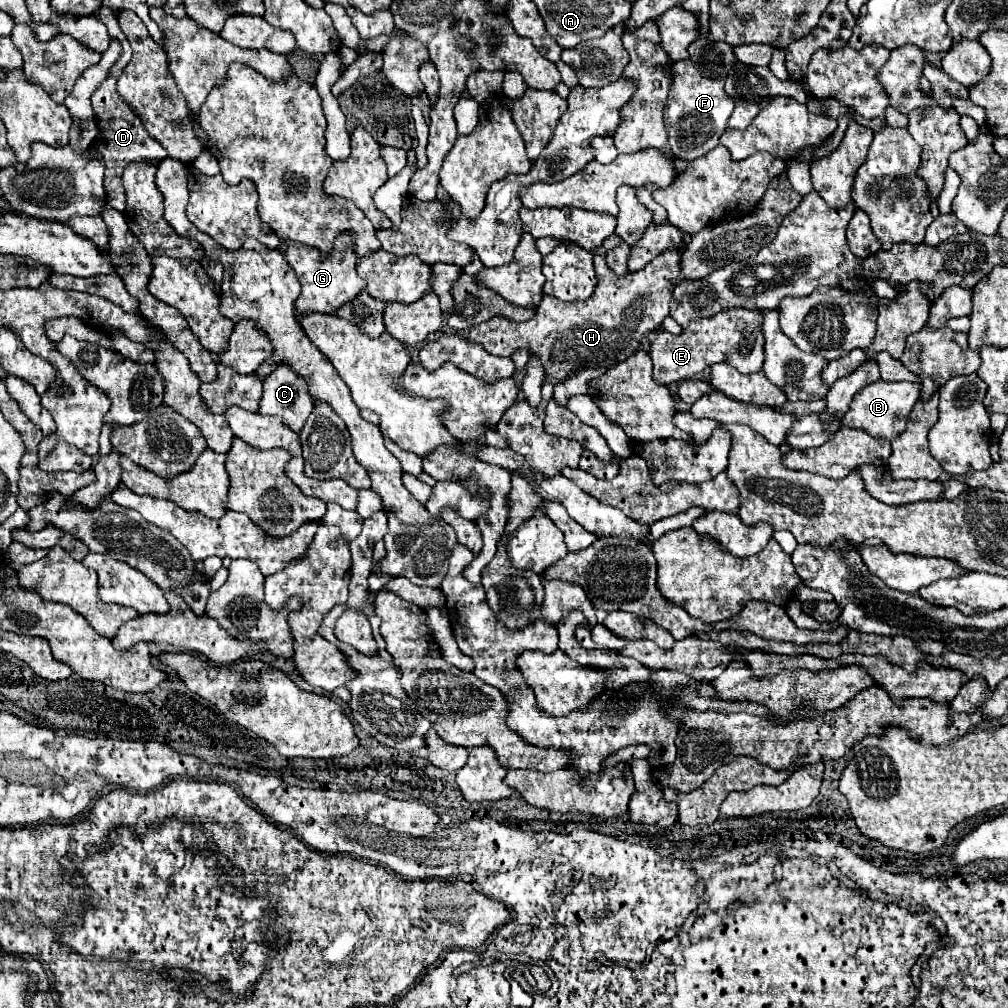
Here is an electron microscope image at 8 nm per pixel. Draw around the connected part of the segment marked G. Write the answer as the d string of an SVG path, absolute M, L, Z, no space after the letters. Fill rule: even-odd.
M289 244L289 248L285 248L285 258L301 284L301 294L295 302L295 308L301 314L307 312L333 314L345 302L353 300L353 296L357 296L361 288L365 288L365 282L357 276L355 270L357 258L349 256L349 252L337 252L337 256L321 256L319 252L313 252L313 248L305 248L303 244Z

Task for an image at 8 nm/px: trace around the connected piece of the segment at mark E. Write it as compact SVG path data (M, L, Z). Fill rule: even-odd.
M733 308L719 312L713 318L693 320L681 336L673 336L669 332L659 332L653 340L653 348L649 352L653 360L653 378L663 384L675 384L685 378L693 378L695 374L703 372L707 366L715 362L727 362L729 366L737 368L741 374L759 372L763 368L763 312L747 310L747 308Z

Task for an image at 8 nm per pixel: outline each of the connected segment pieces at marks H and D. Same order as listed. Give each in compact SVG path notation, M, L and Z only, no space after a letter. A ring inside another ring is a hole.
M665 250L659 254L653 262L649 262L641 272L627 274L627 276L617 276L607 268L605 256L595 254L593 264L595 264L595 274L597 274L597 286L591 298L585 302L559 302L557 298L545 296L535 312L535 316L527 322L511 322L501 316L495 316L495 320L487 320L485 324L479 324L467 334L467 340L471 344L481 344L489 354L501 356L501 358L513 358L513 363L522 370L529 360L529 354L537 356L545 374L555 378L555 380L565 380L569 374L579 372L583 368L599 368L607 366L613 362L623 362L637 350L641 350L641 336L655 326L659 326L667 316L669 316L669 300L671 292L677 284L679 272L681 272L681 254L683 250Z
M101 8L99 12L97 12L97 16L101 18L101 22L107 26L107 30L109 30L109 38L111 40L119 40L121 42L121 56L119 56L119 60L113 64L113 68L109 70L109 76L105 78L105 82L103 84L99 84L97 86L97 90L93 92L93 96L91 96L91 104L93 104L93 108L97 110L95 112L95 116L97 116L97 126L99 126L99 134L97 134L97 138L95 138L95 152L101 152L101 156L103 156L103 162L105 162L105 166L107 166L107 170L105 170L105 190L107 190L107 204L113 208L113 210L117 210L117 212L125 212L125 190L123 190L123 186L121 186L121 172L123 172L123 168L129 164L129 162L147 162L147 164L159 164L159 162L163 162L165 158L167 158L167 152L165 152L165 148L157 142L157 140L153 140L149 134L147 134L147 130L145 130L145 126L141 124L141 120L135 116L135 112L119 98L119 94L117 94L117 90L115 90L115 82L117 82L117 76L121 74L121 70L125 68L125 64L131 60L131 46L129 46L129 40L125 40L125 34L121 32L121 28L119 28L119 22L117 22L117 18L115 18L115 14L113 14L113 10L109 10L109 8Z

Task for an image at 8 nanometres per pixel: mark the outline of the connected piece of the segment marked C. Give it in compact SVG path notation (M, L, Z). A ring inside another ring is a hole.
M277 368L265 378L259 414L279 416L293 432L301 432L311 410L313 398L305 392L305 380L295 372L289 372L289 368Z

